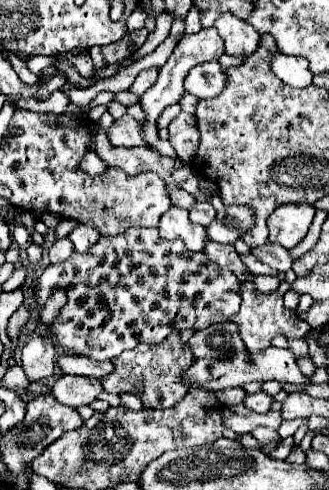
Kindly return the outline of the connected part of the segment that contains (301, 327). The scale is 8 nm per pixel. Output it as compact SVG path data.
M248 280L248 282L244 282L240 286L240 290L242 290L240 292L242 294L242 308L240 308L240 312L236 316L232 316L230 322L234 322L238 326L238 334L240 334L240 338L244 340L244 344L246 344L246 348L250 352L260 352L260 350L268 348L270 340L274 336L278 336L278 334L282 334L286 338L302 338L308 330L312 330L310 324L306 324L304 320L296 318L290 310L286 310L282 298L284 298L288 288L290 288L290 284L286 280L280 282L280 286L270 294L258 294L252 280Z

